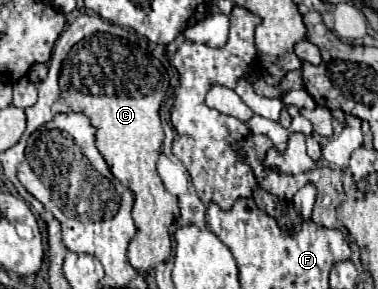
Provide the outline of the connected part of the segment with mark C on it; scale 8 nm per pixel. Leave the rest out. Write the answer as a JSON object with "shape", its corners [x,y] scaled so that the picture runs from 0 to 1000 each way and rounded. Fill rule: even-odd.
{"shape":[[[296,76],[196,152],[175,215],[164,215],[164,339],[196,388],[222,388],[243,415],[259,443],[254,505],[265,533],[296,602],[360,671],[349,747],[365,803],[339,851],[339,900],[365,941],[444,900],[455,872],[450,782],[476,740],[471,685],[434,651],[413,595],[413,554],[434,491],[418,381],[439,304],[439,263],[423,228],[402,194],[392,208],[392,138]]]}

